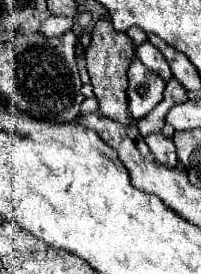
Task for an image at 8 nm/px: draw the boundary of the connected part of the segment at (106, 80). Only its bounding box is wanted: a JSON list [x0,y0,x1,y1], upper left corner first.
[86,19,134,123]

